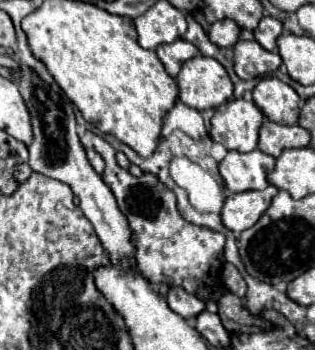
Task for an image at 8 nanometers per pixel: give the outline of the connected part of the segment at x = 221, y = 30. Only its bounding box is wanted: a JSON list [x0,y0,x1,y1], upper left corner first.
[209,20,241,48]

